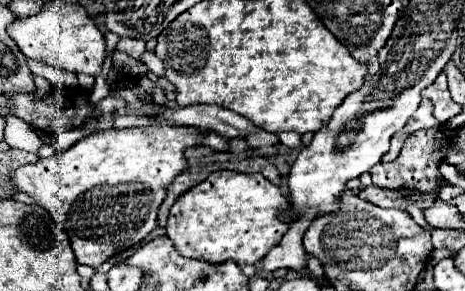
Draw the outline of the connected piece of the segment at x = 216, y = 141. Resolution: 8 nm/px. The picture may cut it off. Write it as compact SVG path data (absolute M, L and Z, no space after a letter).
M212 131L210 133L206 133L206 137L204 137L204 141L202 141L206 147L212 147L214 151L222 151L222 149L226 149L226 145L228 145L228 141L224 139L224 137L220 137L220 135L214 135Z

